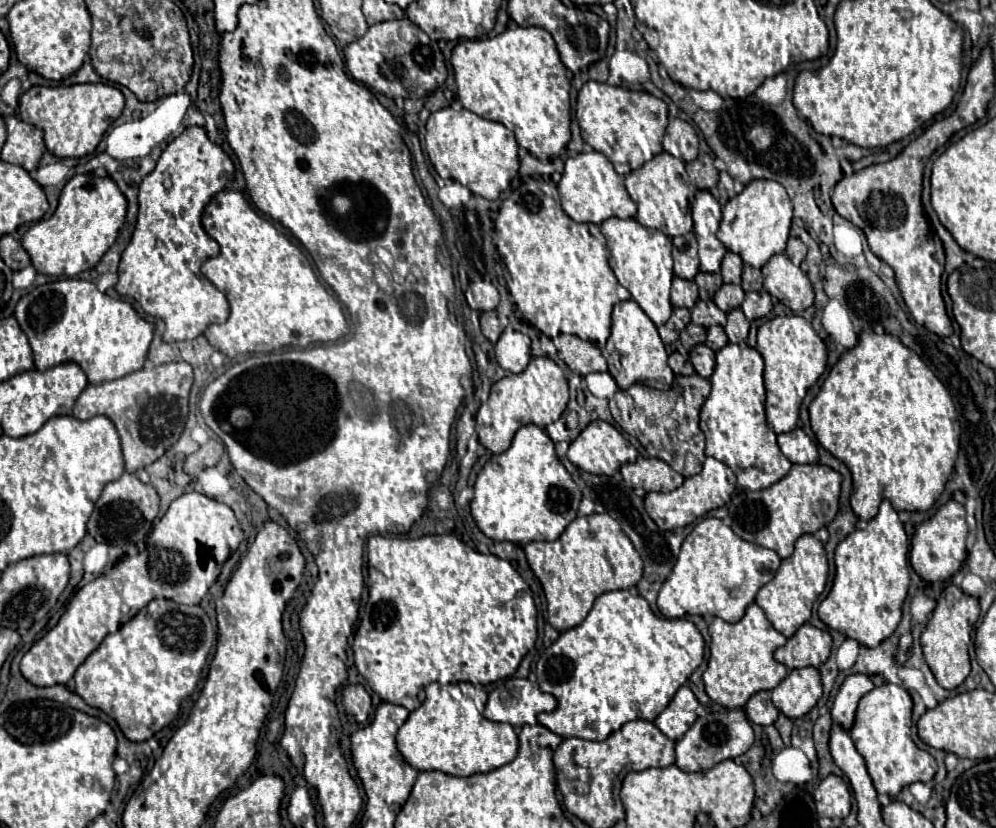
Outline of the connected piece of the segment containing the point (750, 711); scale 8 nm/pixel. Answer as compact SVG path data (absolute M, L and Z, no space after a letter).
M762 690L762 692L754 694L750 698L750 702L746 704L746 716L750 718L752 724L758 724L758 726L770 726L770 724L774 724L776 718L778 718L778 714L780 712L772 704L768 690Z

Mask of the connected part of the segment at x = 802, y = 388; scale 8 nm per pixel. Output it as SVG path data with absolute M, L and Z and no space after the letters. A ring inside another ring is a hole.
M776 316L758 328L756 350L764 358L764 384L766 384L766 420L776 434L796 428L800 404L808 388L826 370L826 346L814 332L812 324L802 316Z

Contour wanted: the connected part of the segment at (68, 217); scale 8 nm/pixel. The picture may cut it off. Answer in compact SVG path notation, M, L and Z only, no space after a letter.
M76 174L66 182L64 190L61 191L60 204L56 212L48 220L40 220L34 226L30 226L30 230L22 238L22 246L30 254L36 272L50 276L62 276L64 272L64 276L76 276L84 270L94 268L100 262L100 258L118 238L118 230L124 224L124 216L126 216L126 198L122 196L112 178L98 178L94 174Z

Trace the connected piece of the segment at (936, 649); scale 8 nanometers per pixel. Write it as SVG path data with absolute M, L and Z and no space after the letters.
M950 584L944 588L932 618L926 624L926 630L922 632L922 650L924 650L924 658L936 678L936 682L946 688L946 690L954 690L958 688L966 676L970 674L970 658L968 658L968 646L970 646L970 634L976 626L980 614L980 606L976 598L966 596L958 586Z

